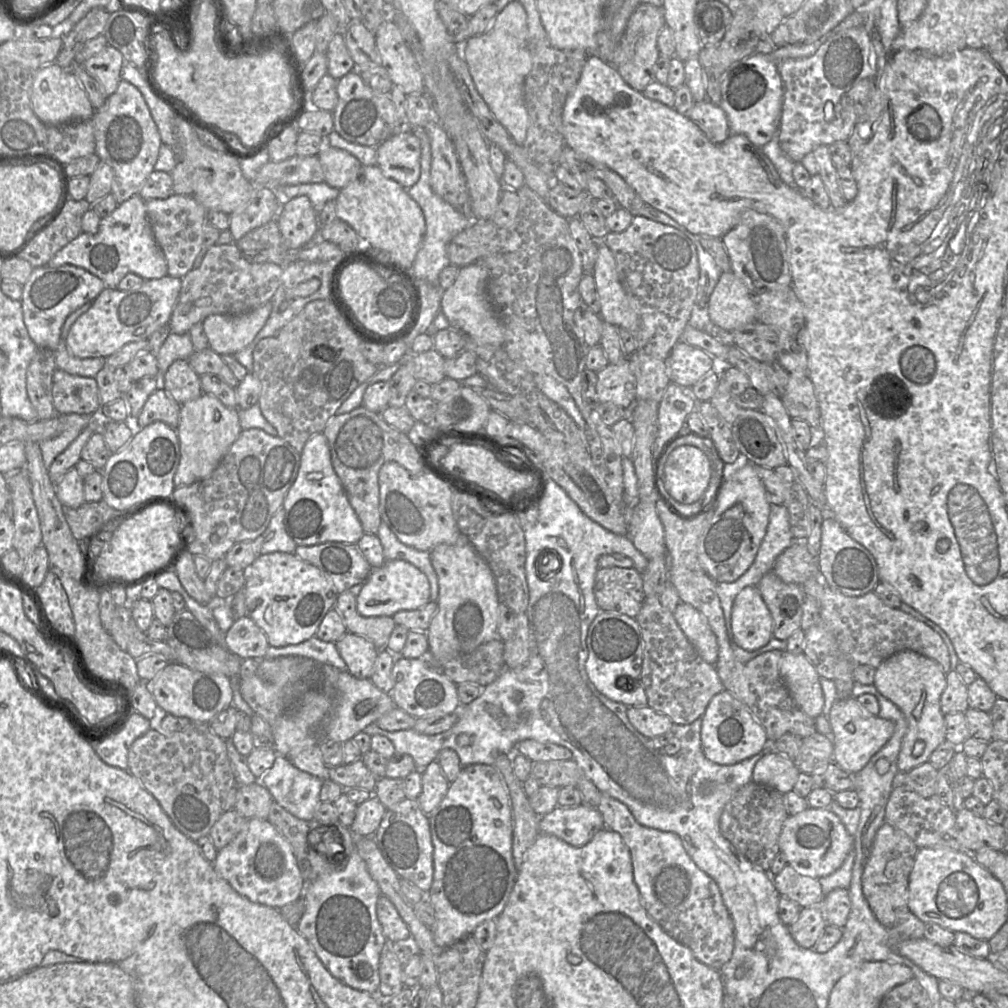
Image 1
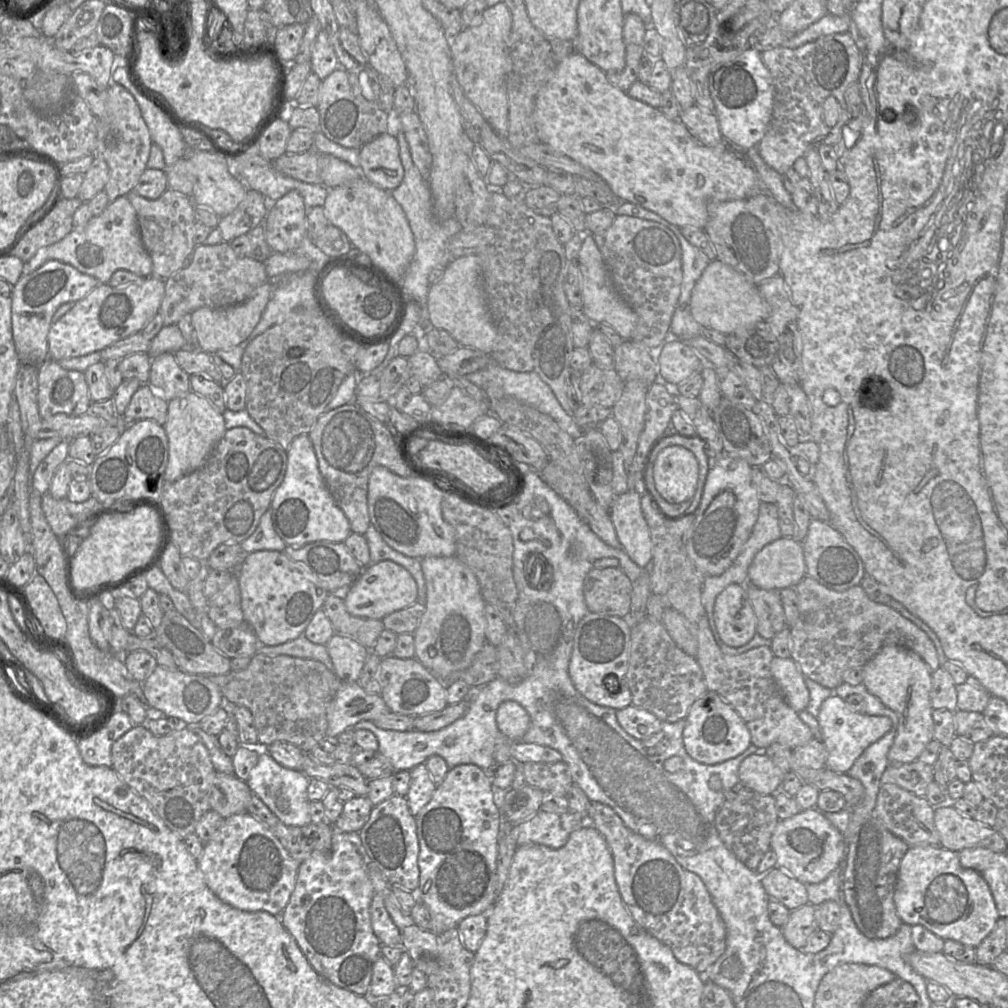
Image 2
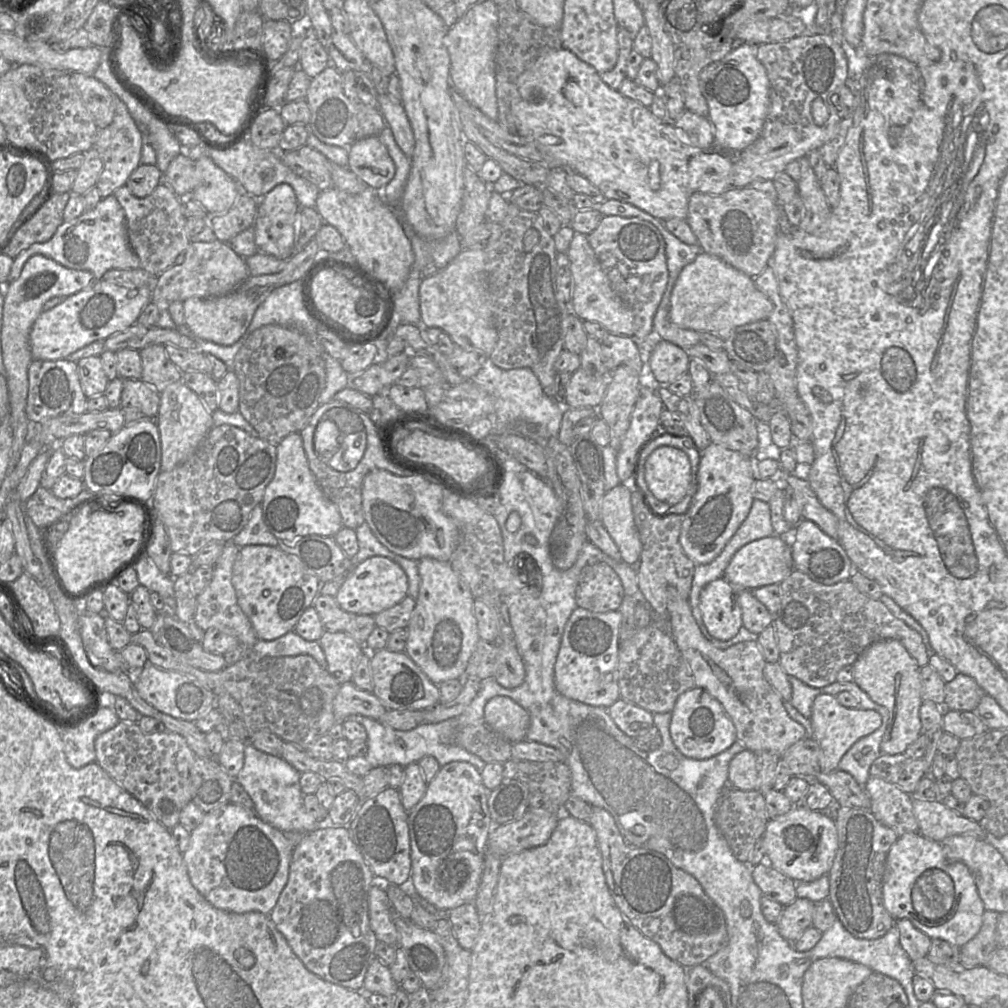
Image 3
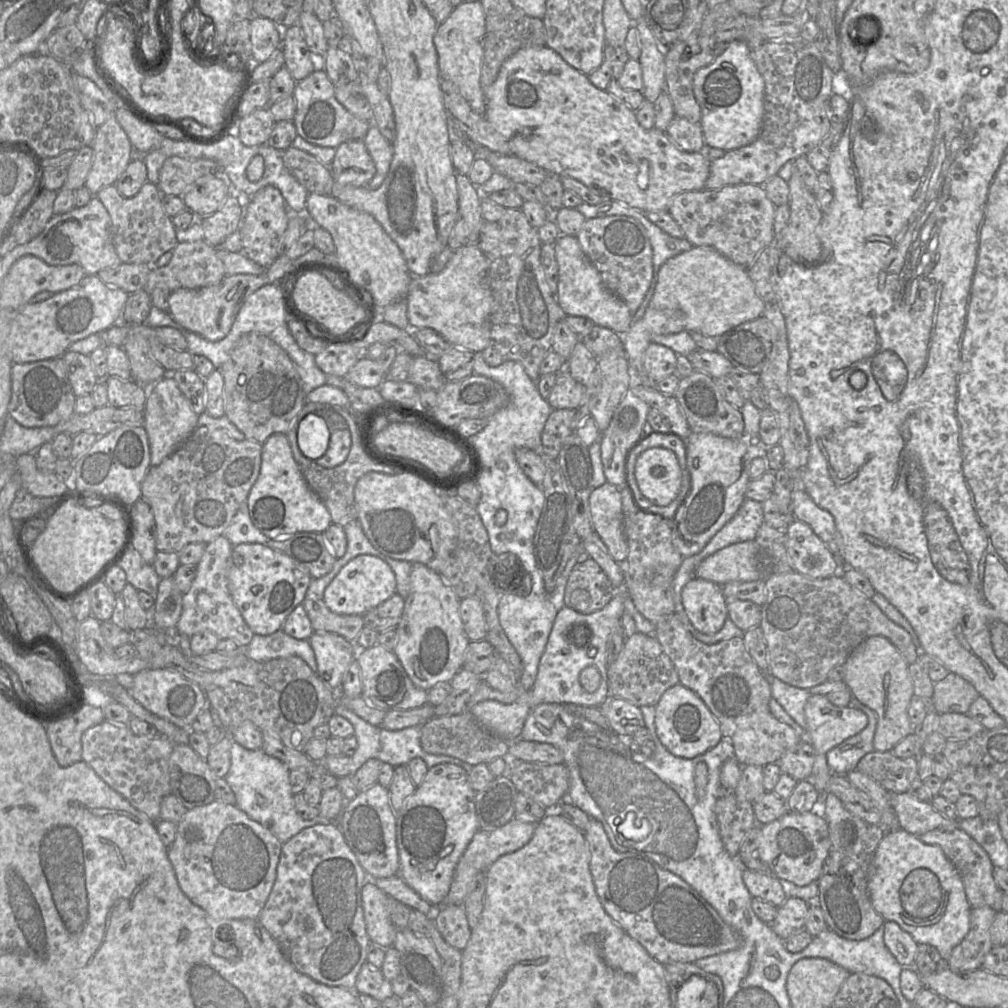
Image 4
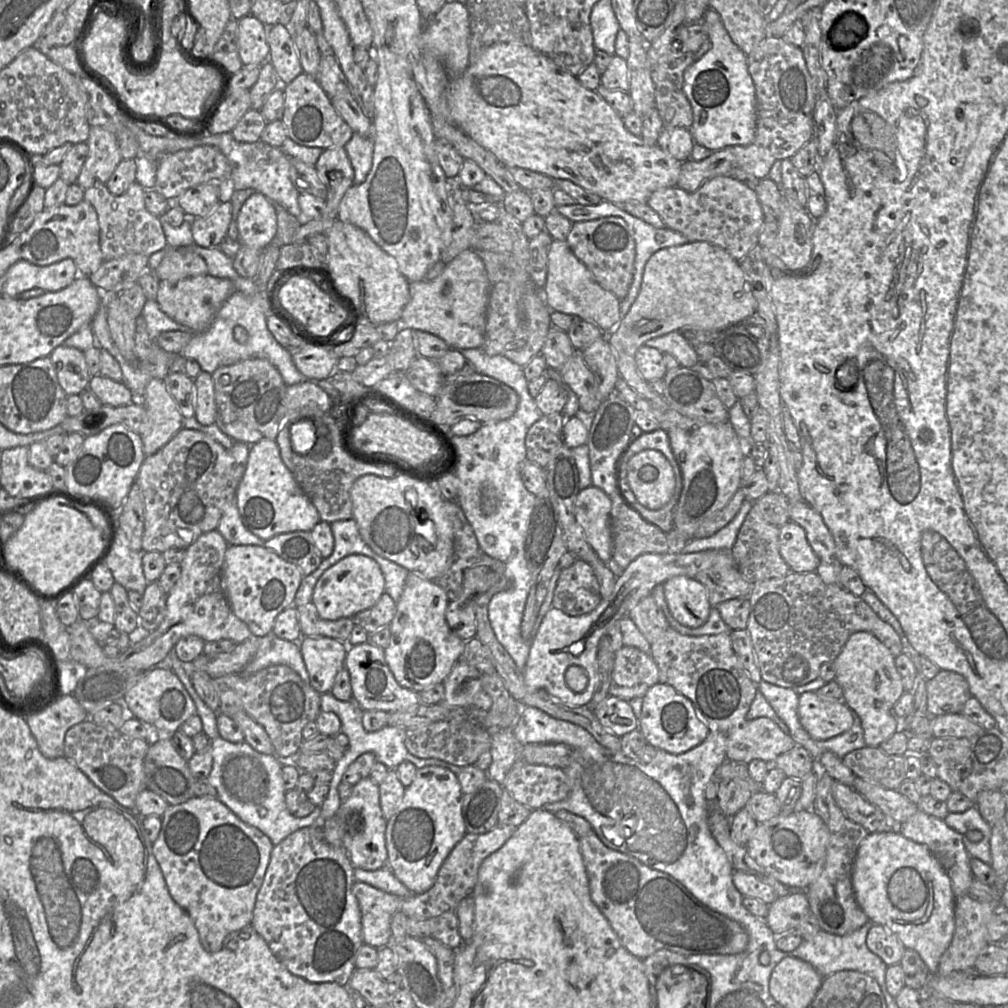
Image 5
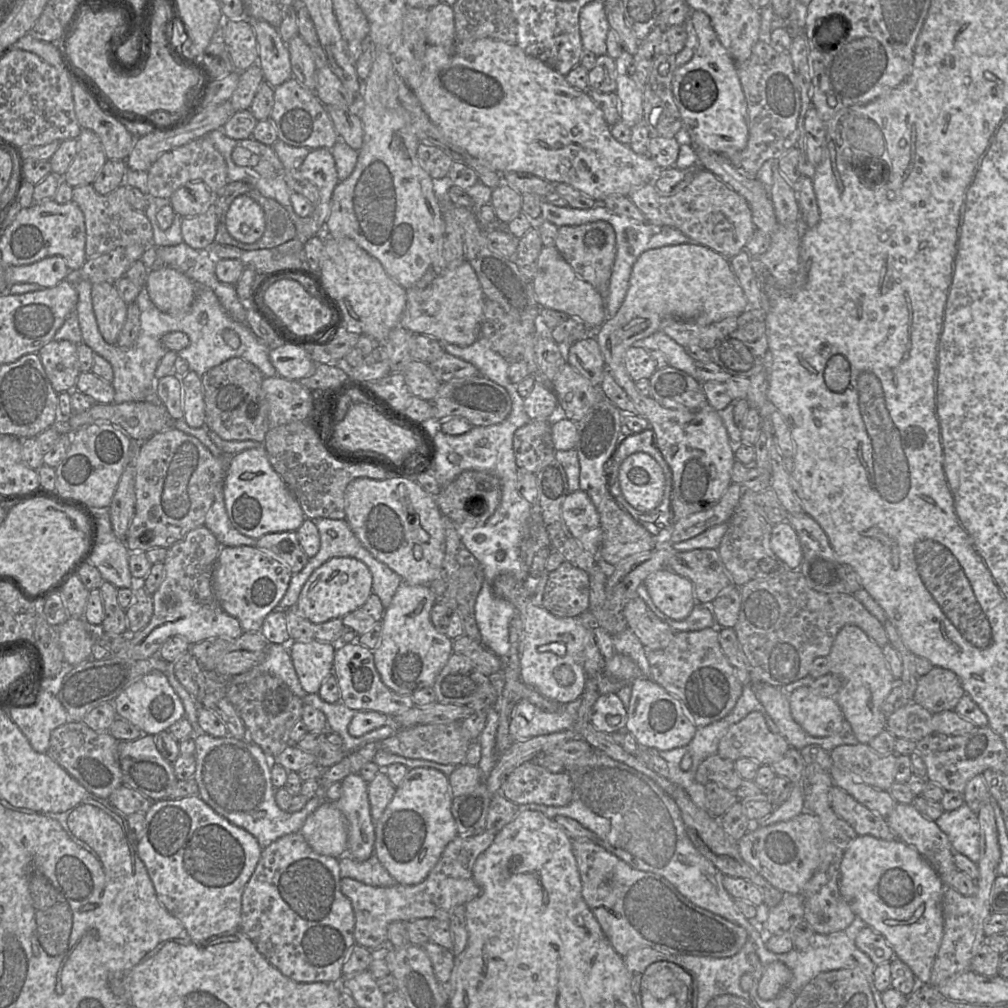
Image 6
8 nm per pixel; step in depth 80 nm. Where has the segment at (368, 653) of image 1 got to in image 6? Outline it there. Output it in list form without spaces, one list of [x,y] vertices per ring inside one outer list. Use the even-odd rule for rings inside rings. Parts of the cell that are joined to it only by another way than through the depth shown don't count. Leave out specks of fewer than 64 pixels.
[[[318,641],[287,645],[292,663],[307,694],[317,694],[322,682],[332,674],[336,645]]]

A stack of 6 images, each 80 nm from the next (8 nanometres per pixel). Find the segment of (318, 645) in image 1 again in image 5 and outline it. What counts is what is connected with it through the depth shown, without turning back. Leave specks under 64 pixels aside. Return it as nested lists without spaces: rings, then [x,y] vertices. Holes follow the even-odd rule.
[[[273,633],[257,638],[256,654],[240,674],[250,676],[272,665],[286,665],[309,682],[299,644],[281,639]]]

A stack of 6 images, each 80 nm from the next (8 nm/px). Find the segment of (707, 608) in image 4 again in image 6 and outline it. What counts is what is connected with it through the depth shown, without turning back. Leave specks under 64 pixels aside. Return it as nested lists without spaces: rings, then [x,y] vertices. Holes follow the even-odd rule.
[[[667,570],[650,574],[638,587],[637,596],[644,600],[661,621],[665,617],[673,621],[684,620],[697,605],[692,583]]]

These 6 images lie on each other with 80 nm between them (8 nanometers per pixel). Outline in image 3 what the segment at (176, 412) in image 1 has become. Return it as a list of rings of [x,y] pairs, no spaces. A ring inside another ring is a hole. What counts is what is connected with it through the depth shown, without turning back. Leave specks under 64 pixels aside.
[[[125,380],[121,393],[120,408],[136,409],[146,417],[157,416],[160,396],[141,380]]]

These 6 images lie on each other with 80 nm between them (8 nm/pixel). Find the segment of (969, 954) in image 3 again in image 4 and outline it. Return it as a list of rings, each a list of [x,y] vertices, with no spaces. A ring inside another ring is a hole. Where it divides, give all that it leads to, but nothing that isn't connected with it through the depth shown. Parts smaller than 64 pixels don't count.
[[[989,906],[971,908],[969,932],[947,959],[949,969],[965,971],[981,967],[984,957],[993,947],[990,927],[996,913]]]

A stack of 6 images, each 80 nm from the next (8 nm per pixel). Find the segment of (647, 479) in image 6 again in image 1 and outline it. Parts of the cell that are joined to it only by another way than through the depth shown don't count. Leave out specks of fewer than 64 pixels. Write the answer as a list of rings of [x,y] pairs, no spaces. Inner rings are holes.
[[[690,445],[678,446],[665,461],[663,483],[674,500],[691,504],[705,495],[711,475],[711,463],[701,449]]]

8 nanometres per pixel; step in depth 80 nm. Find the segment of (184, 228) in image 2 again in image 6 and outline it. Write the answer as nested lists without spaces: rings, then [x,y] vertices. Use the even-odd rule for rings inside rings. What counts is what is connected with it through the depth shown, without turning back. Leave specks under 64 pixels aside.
[[[90,184],[73,187],[72,201],[76,203],[84,215],[86,228],[85,252],[88,257],[111,252],[120,247],[140,245],[153,246],[153,225],[144,212],[134,209],[126,199],[126,190],[132,188],[122,185],[115,191],[107,194],[99,194]]]

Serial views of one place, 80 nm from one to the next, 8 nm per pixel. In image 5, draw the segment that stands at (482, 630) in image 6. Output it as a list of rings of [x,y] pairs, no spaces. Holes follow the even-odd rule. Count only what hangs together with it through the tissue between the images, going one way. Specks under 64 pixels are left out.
[[[532,583],[514,589],[507,587],[496,593],[488,605],[488,618],[491,628],[499,643],[509,653],[521,671],[525,667],[531,646],[531,641],[525,640],[521,636],[521,623],[531,585]]]

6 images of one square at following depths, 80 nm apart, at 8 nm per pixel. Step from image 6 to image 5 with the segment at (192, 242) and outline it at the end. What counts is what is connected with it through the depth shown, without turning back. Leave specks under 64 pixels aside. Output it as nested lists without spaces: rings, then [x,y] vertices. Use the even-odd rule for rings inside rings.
[[[221,202],[209,215],[196,217],[191,222],[194,243],[203,248],[214,248],[227,237],[232,221],[232,204]]]

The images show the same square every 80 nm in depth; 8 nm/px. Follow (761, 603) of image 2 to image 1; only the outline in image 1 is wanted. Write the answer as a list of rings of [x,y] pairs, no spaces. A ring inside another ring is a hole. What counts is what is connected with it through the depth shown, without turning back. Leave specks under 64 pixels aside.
[[[769,571],[756,586],[773,619],[773,637],[787,640],[801,629],[804,605],[808,598],[802,585],[783,582]]]

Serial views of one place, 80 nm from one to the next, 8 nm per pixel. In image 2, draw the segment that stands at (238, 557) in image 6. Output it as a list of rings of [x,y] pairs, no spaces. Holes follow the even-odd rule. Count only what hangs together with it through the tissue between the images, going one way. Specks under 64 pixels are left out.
[[[275,550],[246,554],[238,566],[238,584],[244,619],[260,643],[268,646],[303,635],[315,613],[322,609],[331,594],[307,565]]]

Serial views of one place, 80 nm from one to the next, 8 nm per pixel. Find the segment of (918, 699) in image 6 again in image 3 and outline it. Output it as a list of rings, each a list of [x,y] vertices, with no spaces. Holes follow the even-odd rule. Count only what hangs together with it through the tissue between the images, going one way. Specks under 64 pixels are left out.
[[[963,673],[945,684],[943,710],[974,711],[985,695],[977,681]]]

